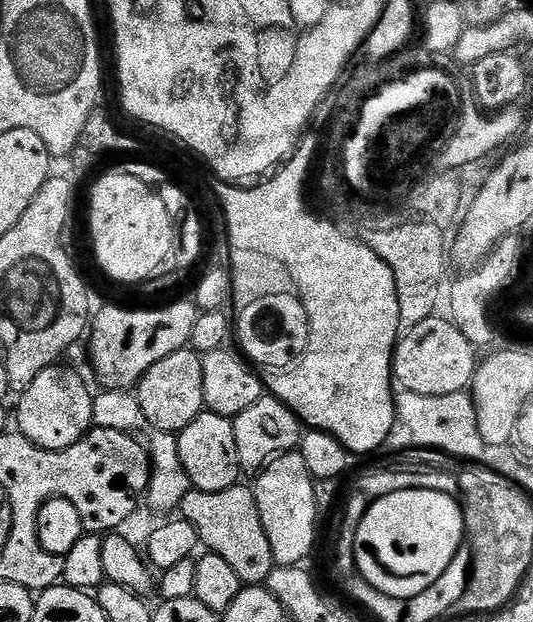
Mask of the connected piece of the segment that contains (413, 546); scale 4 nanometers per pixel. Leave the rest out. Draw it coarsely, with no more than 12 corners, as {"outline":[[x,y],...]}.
{"outline":[[453,494],[380,496],[356,531],[360,578],[409,601],[455,566]]}

